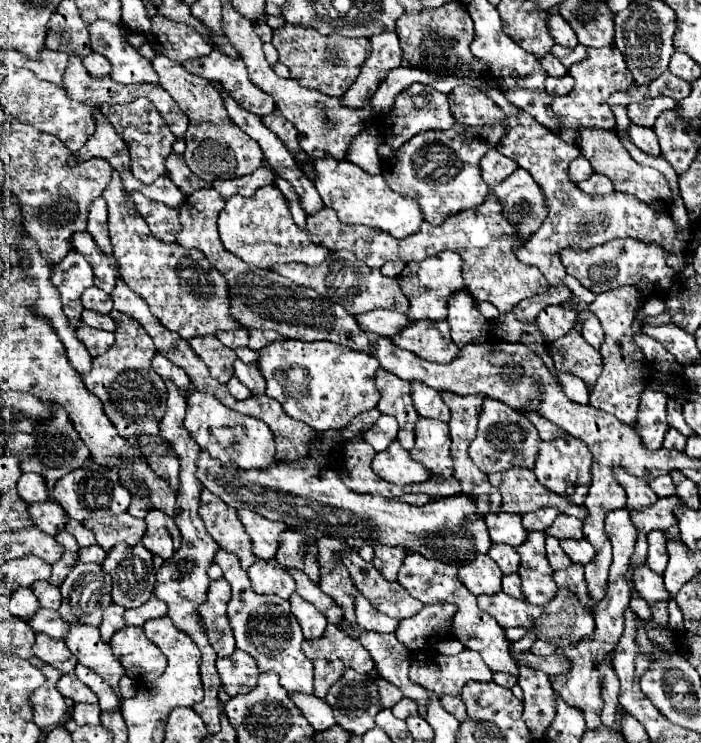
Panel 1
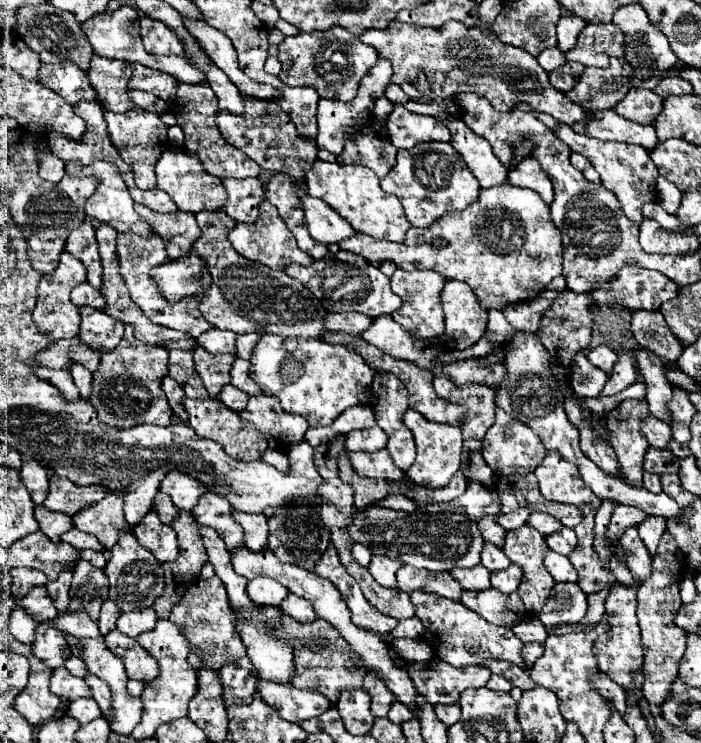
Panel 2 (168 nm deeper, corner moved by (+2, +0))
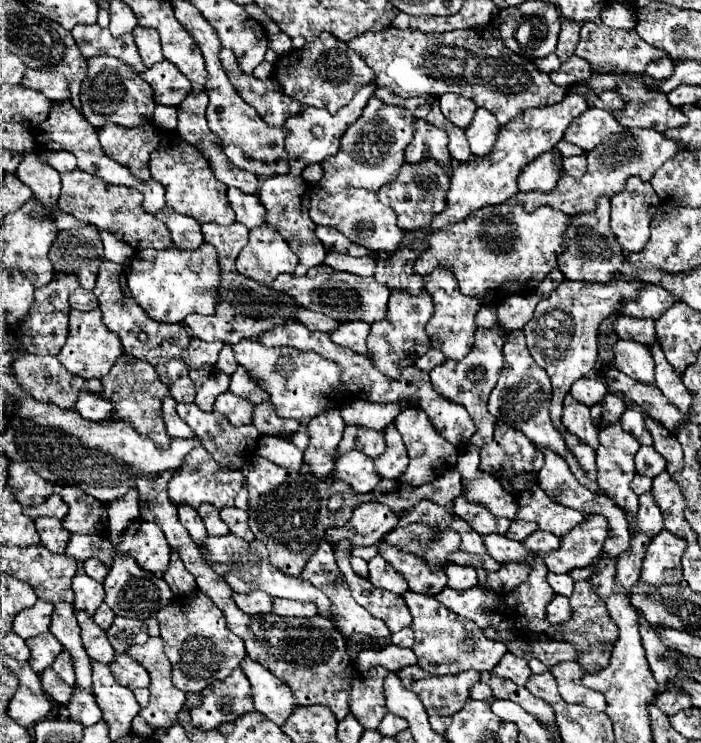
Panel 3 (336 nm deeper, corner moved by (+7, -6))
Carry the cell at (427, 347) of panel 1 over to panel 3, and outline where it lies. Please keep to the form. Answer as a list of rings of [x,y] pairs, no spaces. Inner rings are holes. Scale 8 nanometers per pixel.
[[[357,320],[357,322],[341,322],[333,332],[329,332],[329,338],[345,348],[351,348],[357,354],[367,354],[367,334],[369,324]]]

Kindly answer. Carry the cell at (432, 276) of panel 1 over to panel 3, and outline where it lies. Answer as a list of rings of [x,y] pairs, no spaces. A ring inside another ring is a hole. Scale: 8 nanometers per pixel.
[[[425,290],[421,296],[411,296],[407,292],[391,292],[387,318],[373,324],[367,338],[367,356],[381,374],[385,374],[391,380],[399,380],[401,370],[405,366],[413,366],[415,360],[431,348],[429,336],[425,334],[425,324],[429,322],[431,314],[433,300]]]

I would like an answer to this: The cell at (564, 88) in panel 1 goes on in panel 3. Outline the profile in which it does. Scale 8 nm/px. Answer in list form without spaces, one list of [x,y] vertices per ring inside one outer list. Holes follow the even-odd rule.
[[[573,56],[573,58],[569,58],[567,62],[563,62],[561,68],[555,70],[555,72],[551,72],[549,76],[551,76],[551,80],[553,80],[557,86],[561,86],[561,88],[567,90],[567,88],[569,88],[571,84],[575,84],[575,82],[589,80],[589,78],[593,76],[593,70],[591,70],[591,66],[589,66],[587,60],[581,60],[579,56]]]

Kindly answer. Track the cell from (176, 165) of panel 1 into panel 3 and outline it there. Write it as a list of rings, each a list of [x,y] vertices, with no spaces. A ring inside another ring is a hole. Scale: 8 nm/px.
[[[165,132],[161,146],[151,154],[149,170],[155,180],[165,186],[167,206],[175,212],[185,212],[195,220],[203,222],[217,222],[217,224],[233,224],[235,212],[227,200],[227,186],[213,176],[209,160],[199,152],[195,146],[187,144],[177,132]]]

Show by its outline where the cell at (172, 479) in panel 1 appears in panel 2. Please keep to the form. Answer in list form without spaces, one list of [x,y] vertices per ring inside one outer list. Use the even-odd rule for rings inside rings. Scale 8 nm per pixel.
[[[174,468],[160,482],[160,492],[168,494],[180,510],[192,510],[196,506],[198,498],[206,492],[206,488],[200,482],[196,482],[194,478],[188,478],[186,474],[182,474],[180,470]]]

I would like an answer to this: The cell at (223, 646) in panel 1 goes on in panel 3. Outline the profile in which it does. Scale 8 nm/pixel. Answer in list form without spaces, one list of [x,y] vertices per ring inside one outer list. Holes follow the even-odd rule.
[[[203,592],[191,596],[175,596],[167,608],[157,612],[157,620],[161,626],[161,640],[165,644],[165,654],[173,666],[173,684],[183,692],[201,692],[215,680],[225,680],[245,658],[245,646],[241,638],[233,636],[233,632],[225,624],[223,612],[209,600]]]

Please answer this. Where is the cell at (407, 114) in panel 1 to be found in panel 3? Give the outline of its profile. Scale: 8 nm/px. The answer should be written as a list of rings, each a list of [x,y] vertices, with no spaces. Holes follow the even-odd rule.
[[[417,120],[413,142],[405,150],[405,160],[409,164],[417,164],[421,160],[431,158],[437,164],[445,166],[445,170],[451,176],[453,170],[451,170],[451,154],[449,154],[447,144],[449,144],[449,140],[447,140],[445,132],[441,132],[439,128],[433,128],[431,124],[425,124],[423,120]]]

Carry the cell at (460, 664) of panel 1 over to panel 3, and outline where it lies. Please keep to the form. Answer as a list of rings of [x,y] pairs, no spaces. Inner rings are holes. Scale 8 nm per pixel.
[[[407,666],[397,672],[405,690],[419,696],[429,716],[453,716],[469,700],[469,688],[479,682],[477,672],[461,672],[455,676],[429,676],[419,666]]]

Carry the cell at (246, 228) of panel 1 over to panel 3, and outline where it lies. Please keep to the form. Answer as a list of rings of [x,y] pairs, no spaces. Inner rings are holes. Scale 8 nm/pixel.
[[[263,224],[251,230],[249,244],[239,252],[237,272],[267,286],[279,274],[293,272],[297,262],[283,236],[269,224]]]

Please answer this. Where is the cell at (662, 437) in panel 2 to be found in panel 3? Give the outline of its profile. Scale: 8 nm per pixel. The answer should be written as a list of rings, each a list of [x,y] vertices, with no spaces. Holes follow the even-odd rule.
[[[625,410],[625,414],[621,416],[621,428],[623,428],[625,432],[629,432],[631,436],[635,436],[641,444],[647,444],[647,446],[653,444],[651,434],[649,434],[649,430],[645,428],[645,420],[643,420],[643,414],[641,414],[641,412]]]

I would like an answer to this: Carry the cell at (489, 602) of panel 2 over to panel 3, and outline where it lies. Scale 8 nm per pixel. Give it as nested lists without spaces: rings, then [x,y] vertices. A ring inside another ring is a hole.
[[[443,588],[435,598],[449,610],[459,616],[465,616],[477,622],[481,628],[489,624],[497,624],[505,610],[503,598],[495,592],[485,592],[481,588],[469,588],[465,592],[457,592],[451,588]]]

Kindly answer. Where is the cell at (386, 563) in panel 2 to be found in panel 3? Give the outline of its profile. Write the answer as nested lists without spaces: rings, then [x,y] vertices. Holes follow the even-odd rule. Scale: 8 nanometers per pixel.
[[[379,554],[369,560],[369,580],[377,584],[379,588],[385,588],[393,594],[405,594],[407,592],[407,580],[401,578],[401,574]]]

